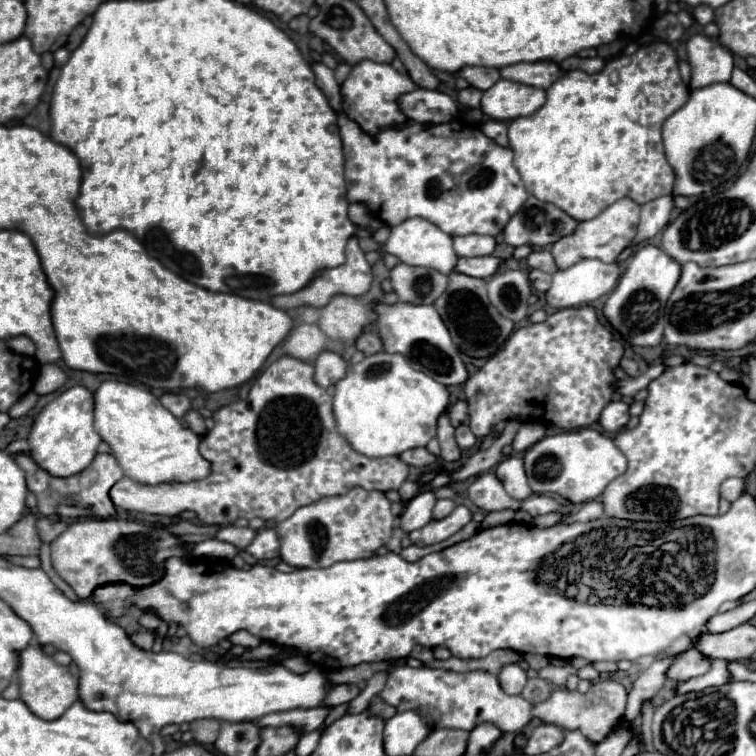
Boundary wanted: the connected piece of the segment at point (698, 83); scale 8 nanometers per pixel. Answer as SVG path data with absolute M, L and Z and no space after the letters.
M693 35L687 41L687 55L691 67L689 84L691 89L731 79L733 55L729 49L719 45L717 39L705 35Z

